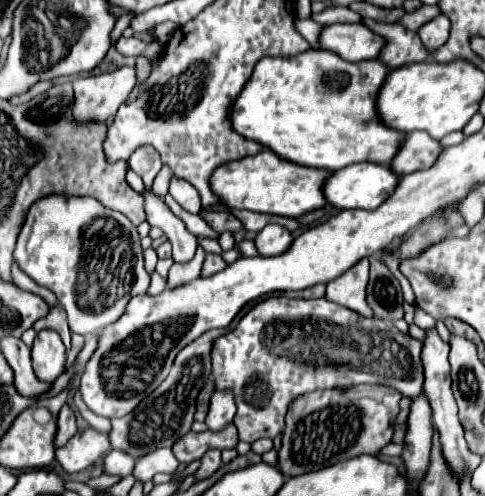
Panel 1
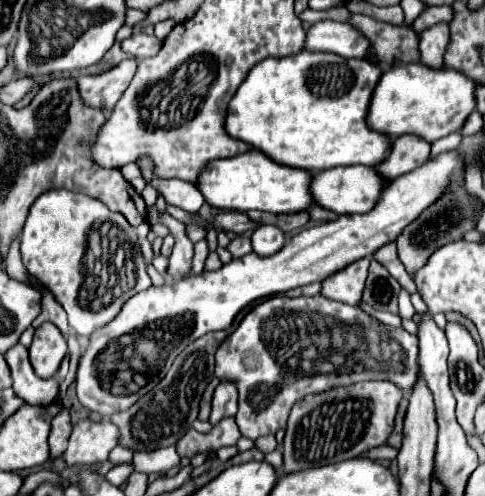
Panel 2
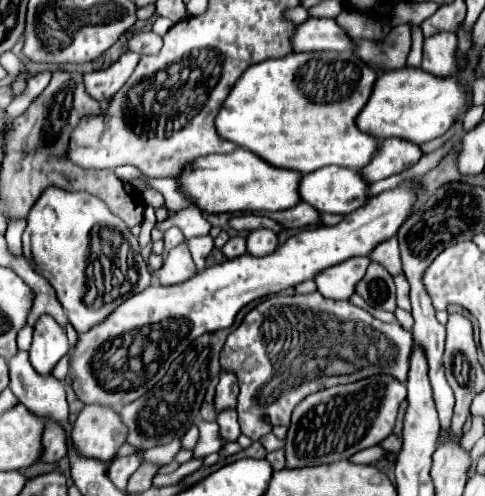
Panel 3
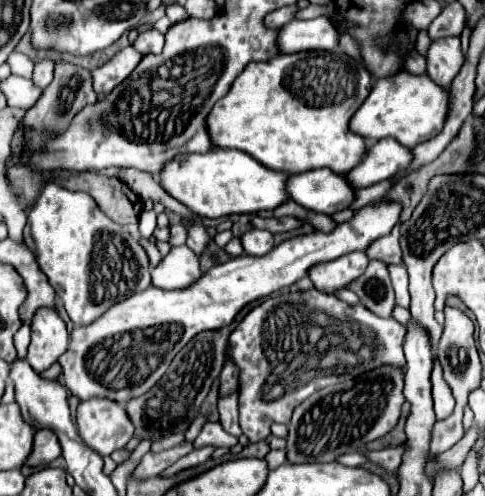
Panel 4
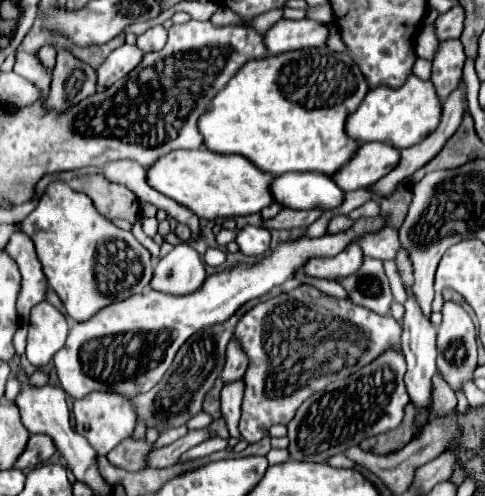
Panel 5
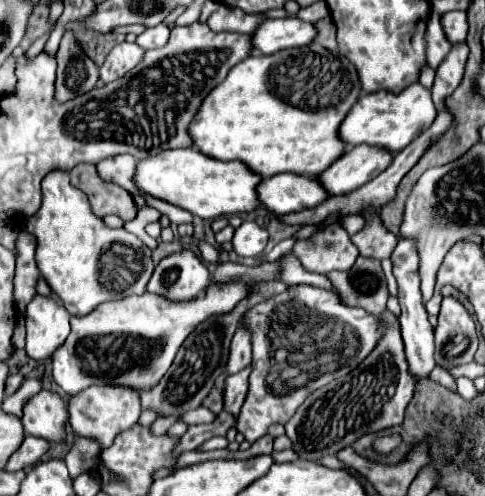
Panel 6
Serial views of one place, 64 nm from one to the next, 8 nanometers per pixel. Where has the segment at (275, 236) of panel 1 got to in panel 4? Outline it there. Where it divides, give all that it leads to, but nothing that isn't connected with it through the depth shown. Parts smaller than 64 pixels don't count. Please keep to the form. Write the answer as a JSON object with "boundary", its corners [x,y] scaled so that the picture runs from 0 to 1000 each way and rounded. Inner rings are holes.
{"boundary":[[[532,460],[503,468],[495,488],[503,508],[515,516],[540,516],[544,508],[557,508],[565,500],[565,476],[553,464],[532,464]]]}

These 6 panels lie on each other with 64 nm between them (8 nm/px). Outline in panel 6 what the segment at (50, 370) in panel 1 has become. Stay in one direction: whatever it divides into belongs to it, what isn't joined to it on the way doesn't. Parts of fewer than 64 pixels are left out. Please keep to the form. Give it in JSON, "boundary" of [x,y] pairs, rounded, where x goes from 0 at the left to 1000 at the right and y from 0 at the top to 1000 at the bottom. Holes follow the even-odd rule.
{"boundary":[[[74,593],[54,617],[54,710],[70,726],[95,726],[132,694],[144,669],[144,637],[115,597]]]}

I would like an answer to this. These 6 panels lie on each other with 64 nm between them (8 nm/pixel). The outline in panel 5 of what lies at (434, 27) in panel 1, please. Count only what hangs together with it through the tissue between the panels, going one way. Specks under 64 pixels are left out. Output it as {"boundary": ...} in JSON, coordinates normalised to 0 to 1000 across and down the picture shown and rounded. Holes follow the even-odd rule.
{"boundary":[[[920,81],[907,89],[891,125],[891,169],[911,206],[940,181],[940,169],[948,169],[957,125],[961,109],[948,81]]]}

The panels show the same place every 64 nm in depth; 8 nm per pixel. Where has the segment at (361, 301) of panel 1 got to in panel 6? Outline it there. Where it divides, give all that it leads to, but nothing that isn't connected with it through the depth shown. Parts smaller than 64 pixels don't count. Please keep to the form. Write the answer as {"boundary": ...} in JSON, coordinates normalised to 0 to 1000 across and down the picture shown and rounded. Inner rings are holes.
{"boundary":[[[685,448],[664,464],[652,464],[631,484],[614,484],[602,508],[631,544],[652,552],[722,544],[738,520],[738,504],[701,448]]]}

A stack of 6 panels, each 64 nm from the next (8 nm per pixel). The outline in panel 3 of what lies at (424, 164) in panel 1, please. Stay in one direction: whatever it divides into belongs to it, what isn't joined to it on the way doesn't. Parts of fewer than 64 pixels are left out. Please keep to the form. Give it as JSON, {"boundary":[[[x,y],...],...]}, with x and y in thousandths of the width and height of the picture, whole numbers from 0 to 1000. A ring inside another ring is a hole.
{"boundary":[[[825,278],[784,282],[771,319],[742,343],[742,355],[767,371],[775,363],[792,363],[808,351],[825,351],[829,343],[849,339],[866,319],[870,302],[862,290],[845,290]]]}

